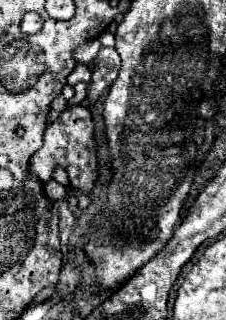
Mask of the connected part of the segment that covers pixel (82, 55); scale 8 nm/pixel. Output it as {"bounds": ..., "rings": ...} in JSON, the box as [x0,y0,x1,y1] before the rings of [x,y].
{"bounds":[76,39,100,63],"rings":[[[98,39],[80,45],[80,49],[76,49],[76,61],[90,63],[90,61],[98,55],[98,49],[100,49],[100,41],[98,41]]]}

